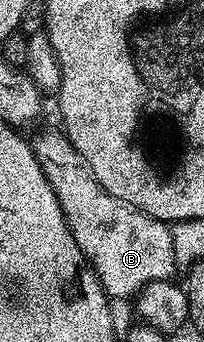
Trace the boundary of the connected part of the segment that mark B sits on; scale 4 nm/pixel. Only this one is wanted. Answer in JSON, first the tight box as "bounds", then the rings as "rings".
{"bounds":[32,130,176,300],"rings":[[[61,130],[42,131],[38,136],[33,136],[32,146],[36,161],[40,161],[40,169],[44,169],[44,177],[48,177],[48,185],[52,185],[52,193],[56,193],[56,201],[60,201],[60,209],[66,218],[68,229],[76,241],[76,245],[82,250],[82,256],[88,261],[88,265],[98,275],[102,288],[111,300],[131,300],[134,296],[146,288],[149,283],[169,280],[176,270],[174,261],[174,242],[172,230],[159,219],[153,219],[151,215],[144,214],[140,209],[112,197],[96,181],[96,177],[90,172],[90,167],[76,153],[71,145],[69,137]]]}

